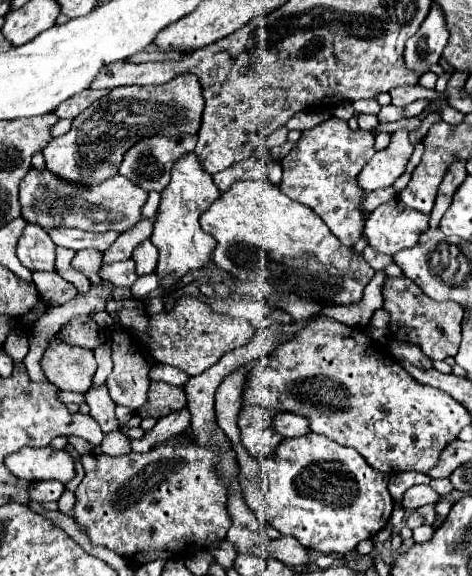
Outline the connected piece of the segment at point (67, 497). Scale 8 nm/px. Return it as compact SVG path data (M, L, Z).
M65 489L64 493L58 500L58 509L60 512L72 517L72 508L75 504L75 495L74 493Z

